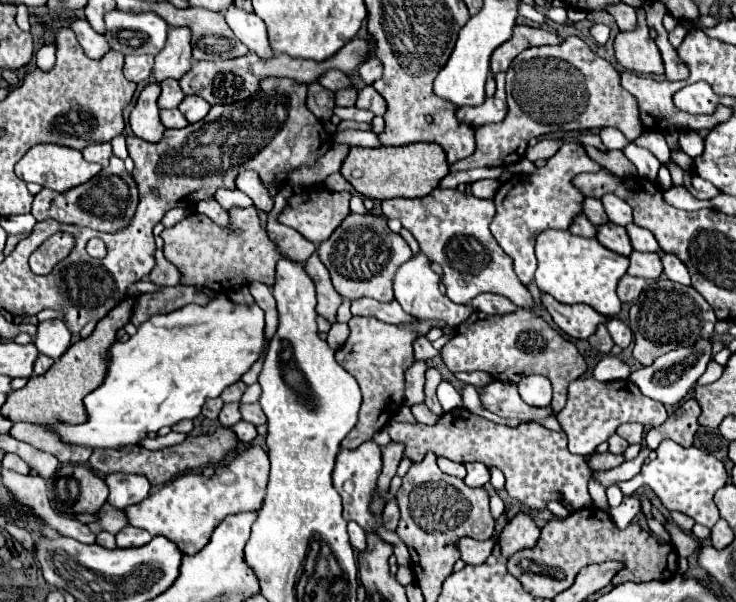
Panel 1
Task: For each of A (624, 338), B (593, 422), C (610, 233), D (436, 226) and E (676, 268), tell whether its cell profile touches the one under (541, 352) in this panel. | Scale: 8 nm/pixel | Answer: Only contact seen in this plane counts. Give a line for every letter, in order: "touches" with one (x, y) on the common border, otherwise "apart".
A: apart
B: touches (566, 395)
C: apart
D: touches (526, 308)
E: apart

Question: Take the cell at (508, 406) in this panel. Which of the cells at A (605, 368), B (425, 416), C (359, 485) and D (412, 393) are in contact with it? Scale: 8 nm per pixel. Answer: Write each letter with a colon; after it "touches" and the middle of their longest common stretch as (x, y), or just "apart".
A: apart
B: apart
C: apart
D: apart

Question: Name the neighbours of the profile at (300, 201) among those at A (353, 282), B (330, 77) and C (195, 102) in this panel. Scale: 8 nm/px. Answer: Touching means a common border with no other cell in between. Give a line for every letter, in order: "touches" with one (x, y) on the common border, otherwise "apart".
A: touches (334, 230)
B: apart
C: apart

